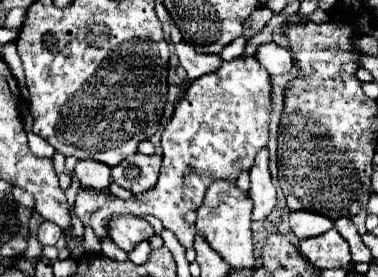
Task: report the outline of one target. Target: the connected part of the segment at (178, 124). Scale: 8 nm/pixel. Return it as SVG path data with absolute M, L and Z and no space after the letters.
M254 57L224 61L216 73L190 83L162 133L164 155L172 155L176 167L166 167L164 179L160 179L152 191L134 195L128 201L118 197L112 199L106 191L80 189L74 205L76 215L84 225L94 229L96 237L106 237L106 223L112 215L154 215L176 235L184 249L190 249L194 245L196 227L190 227L184 221L184 215L202 205L206 187L212 181L226 179L236 183L238 175L252 167L256 153L268 143L270 107L268 71L264 71Z

